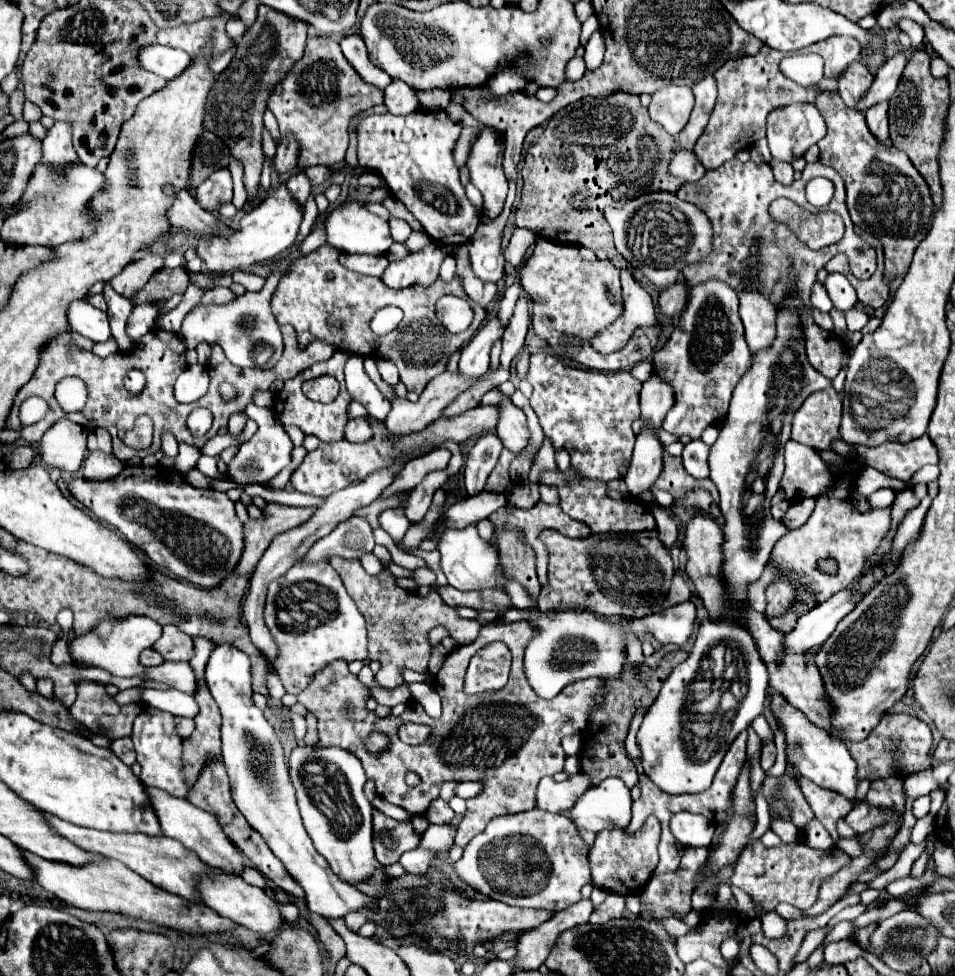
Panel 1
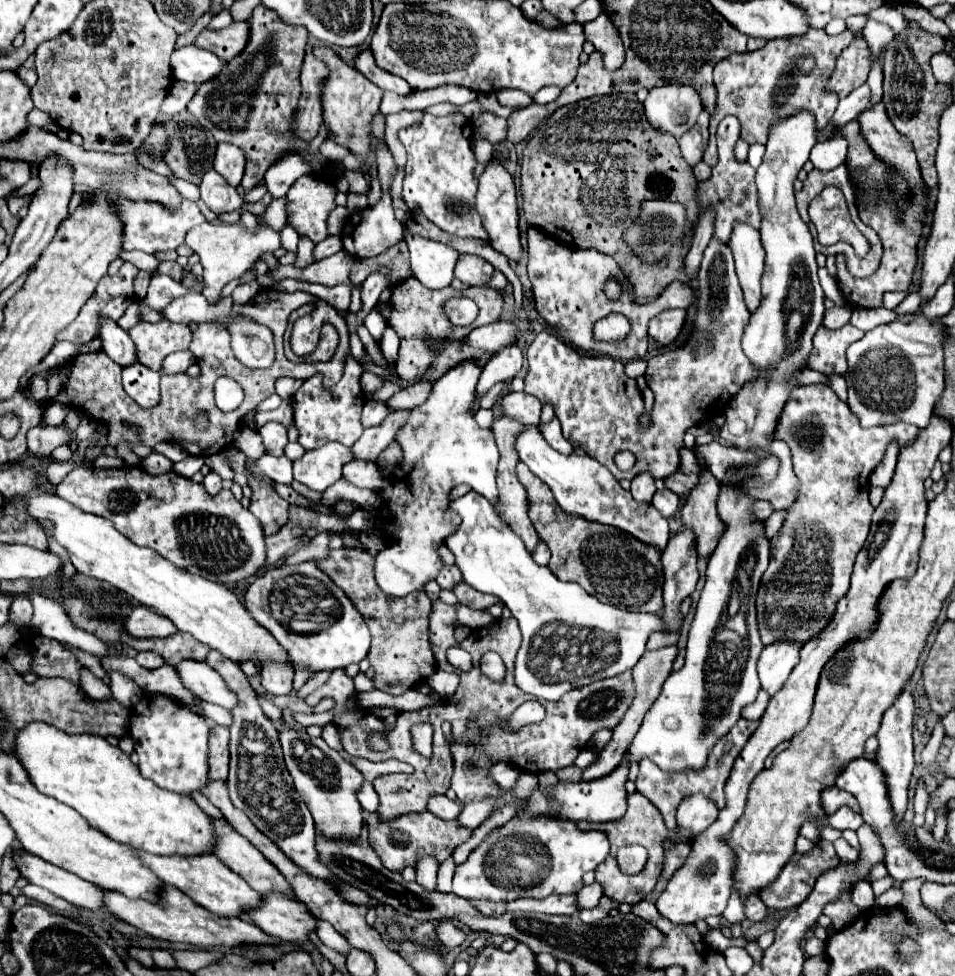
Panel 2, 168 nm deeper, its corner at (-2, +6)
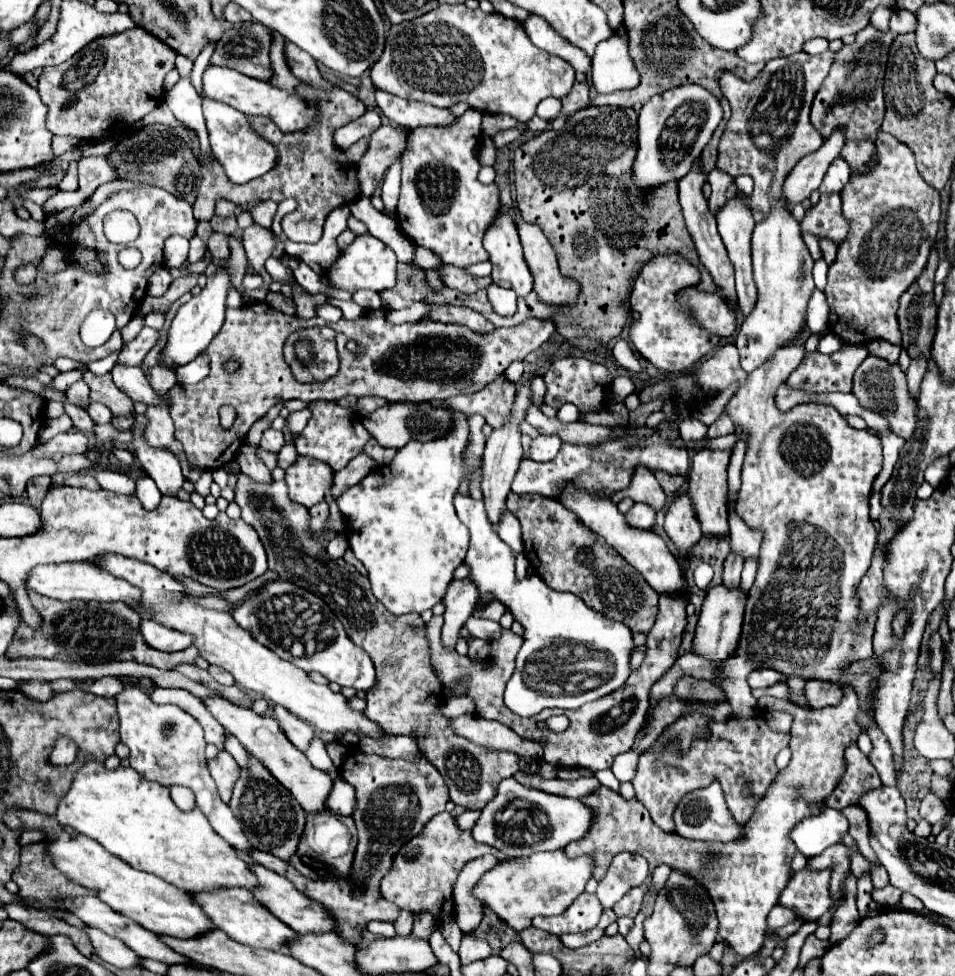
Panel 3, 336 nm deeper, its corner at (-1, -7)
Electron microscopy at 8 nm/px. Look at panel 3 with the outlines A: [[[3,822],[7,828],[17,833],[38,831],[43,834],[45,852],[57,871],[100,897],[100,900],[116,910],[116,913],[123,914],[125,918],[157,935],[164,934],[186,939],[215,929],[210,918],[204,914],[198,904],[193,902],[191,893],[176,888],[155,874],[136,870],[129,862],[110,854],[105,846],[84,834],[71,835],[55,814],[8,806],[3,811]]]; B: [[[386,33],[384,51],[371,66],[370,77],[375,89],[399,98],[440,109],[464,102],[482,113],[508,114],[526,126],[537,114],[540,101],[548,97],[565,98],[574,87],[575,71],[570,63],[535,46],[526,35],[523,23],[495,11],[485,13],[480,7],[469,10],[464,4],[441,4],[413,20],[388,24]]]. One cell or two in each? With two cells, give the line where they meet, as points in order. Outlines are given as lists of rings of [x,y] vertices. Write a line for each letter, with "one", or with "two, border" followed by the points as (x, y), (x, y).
A: one
B: one

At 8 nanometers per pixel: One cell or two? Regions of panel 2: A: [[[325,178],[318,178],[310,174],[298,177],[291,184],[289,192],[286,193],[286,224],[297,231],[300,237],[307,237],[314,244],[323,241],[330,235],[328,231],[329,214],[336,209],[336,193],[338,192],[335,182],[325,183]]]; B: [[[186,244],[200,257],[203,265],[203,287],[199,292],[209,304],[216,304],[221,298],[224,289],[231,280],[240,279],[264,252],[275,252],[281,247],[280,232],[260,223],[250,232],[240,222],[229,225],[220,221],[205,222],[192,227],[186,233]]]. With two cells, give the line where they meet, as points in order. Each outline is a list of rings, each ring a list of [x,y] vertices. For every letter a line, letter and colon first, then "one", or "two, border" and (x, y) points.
A: one
B: one

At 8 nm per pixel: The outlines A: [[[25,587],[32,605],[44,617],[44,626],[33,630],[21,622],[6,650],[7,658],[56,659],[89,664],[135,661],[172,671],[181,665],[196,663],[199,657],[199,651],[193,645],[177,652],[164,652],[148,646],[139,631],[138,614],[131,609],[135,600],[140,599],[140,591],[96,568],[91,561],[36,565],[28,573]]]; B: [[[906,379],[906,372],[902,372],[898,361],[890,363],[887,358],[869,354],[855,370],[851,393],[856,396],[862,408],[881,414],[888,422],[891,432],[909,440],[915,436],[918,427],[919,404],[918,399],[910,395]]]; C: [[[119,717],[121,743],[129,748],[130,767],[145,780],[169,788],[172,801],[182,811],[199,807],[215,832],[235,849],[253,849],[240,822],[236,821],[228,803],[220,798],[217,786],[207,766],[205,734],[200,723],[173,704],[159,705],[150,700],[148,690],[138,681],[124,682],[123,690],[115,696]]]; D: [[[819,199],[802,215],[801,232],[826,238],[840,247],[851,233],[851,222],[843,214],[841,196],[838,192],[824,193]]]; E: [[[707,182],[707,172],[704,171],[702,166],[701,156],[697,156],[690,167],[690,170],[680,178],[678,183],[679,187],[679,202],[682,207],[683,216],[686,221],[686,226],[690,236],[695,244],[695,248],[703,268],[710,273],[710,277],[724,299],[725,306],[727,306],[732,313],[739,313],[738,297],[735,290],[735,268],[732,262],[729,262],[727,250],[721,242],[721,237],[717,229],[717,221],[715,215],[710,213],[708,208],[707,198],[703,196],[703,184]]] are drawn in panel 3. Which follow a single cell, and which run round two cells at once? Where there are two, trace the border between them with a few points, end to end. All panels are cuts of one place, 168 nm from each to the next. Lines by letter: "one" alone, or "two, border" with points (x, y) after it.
A: two, border (28, 590), (60, 600), (121, 600), (130, 607)
B: one
C: two, border (169, 789), (176, 784), (187, 787), (193, 794), (197, 806)
D: one
E: one

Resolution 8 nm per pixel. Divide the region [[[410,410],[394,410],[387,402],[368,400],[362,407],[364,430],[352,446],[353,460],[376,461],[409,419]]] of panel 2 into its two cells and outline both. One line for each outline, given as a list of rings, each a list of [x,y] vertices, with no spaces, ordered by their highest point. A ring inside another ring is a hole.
[[[365,400],[364,406],[362,407],[361,424],[363,424],[364,428],[381,425],[393,410],[387,405],[387,402]]]
[[[393,410],[381,425],[364,428],[352,446],[353,460],[376,461],[389,443],[396,440],[396,433],[409,419],[410,410]]]

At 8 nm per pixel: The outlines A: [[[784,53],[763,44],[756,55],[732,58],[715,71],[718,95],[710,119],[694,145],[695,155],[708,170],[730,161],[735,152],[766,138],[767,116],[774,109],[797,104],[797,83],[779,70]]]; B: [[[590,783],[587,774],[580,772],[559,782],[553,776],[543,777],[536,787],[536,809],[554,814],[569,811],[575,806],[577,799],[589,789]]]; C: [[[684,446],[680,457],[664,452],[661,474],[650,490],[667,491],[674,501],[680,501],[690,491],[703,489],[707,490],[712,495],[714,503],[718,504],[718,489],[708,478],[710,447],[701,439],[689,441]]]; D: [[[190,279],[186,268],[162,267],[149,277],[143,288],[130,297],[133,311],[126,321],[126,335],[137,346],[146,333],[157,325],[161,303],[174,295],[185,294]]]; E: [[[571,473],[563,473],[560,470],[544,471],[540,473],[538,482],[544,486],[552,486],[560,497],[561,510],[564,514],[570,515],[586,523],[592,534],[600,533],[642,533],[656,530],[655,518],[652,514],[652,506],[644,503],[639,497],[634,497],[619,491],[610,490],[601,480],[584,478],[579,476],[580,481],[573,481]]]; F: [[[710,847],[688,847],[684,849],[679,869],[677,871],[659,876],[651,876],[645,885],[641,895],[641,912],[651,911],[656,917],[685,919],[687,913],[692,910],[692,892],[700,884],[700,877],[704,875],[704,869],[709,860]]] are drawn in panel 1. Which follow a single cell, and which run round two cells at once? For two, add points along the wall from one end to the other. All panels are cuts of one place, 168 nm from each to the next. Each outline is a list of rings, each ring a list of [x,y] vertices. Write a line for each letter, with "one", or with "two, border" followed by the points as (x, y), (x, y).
A: one
B: one
C: two, border (680, 456), (682, 465), (692, 476), (707, 478)
D: two, border (160, 303), (145, 302), (133, 306)
E: one
F: one

